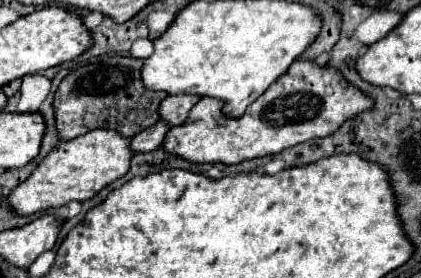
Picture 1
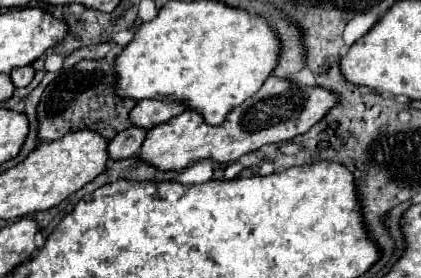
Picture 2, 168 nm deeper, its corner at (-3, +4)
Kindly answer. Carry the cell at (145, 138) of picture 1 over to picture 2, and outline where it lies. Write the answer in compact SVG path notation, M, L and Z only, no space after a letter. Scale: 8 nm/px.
M135 126L119 132L113 140L109 140L107 154L111 156L111 160L123 160L123 158L135 156L145 140L145 134L147 134L145 130L135 128Z

